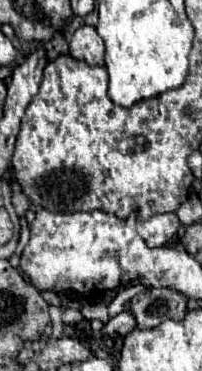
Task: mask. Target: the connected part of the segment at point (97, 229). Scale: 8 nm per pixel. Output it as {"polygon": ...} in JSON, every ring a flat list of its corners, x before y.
{"polygon":[[42,208,30,224,30,242,20,256,20,268,40,292,78,292,84,296,84,288,88,284,96,290,116,290,122,286,124,270,110,252,128,250,128,244,136,238,136,234,150,248,166,246,178,236,178,228,180,220,176,214,156,214,148,220,140,220,138,212,132,212,126,220,120,220,118,216,102,210,60,214]]}

